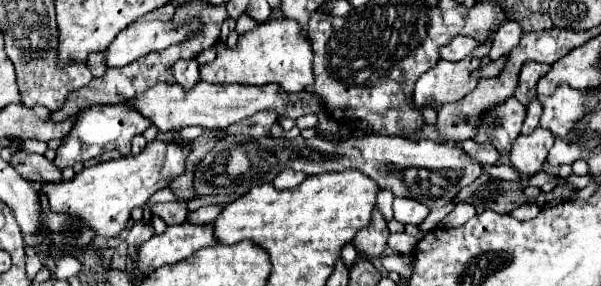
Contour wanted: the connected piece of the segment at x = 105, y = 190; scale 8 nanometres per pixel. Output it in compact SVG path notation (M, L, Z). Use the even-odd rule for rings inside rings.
M152 140L140 154L126 154L116 160L84 168L82 172L74 174L72 180L60 184L44 184L44 194L48 196L50 208L54 212L62 212L70 216L74 224L80 224L80 240L84 244L92 242L96 236L120 236L126 230L130 212L134 208L142 208L154 192L166 188L176 176L184 172L184 164L190 152L190 144Z

